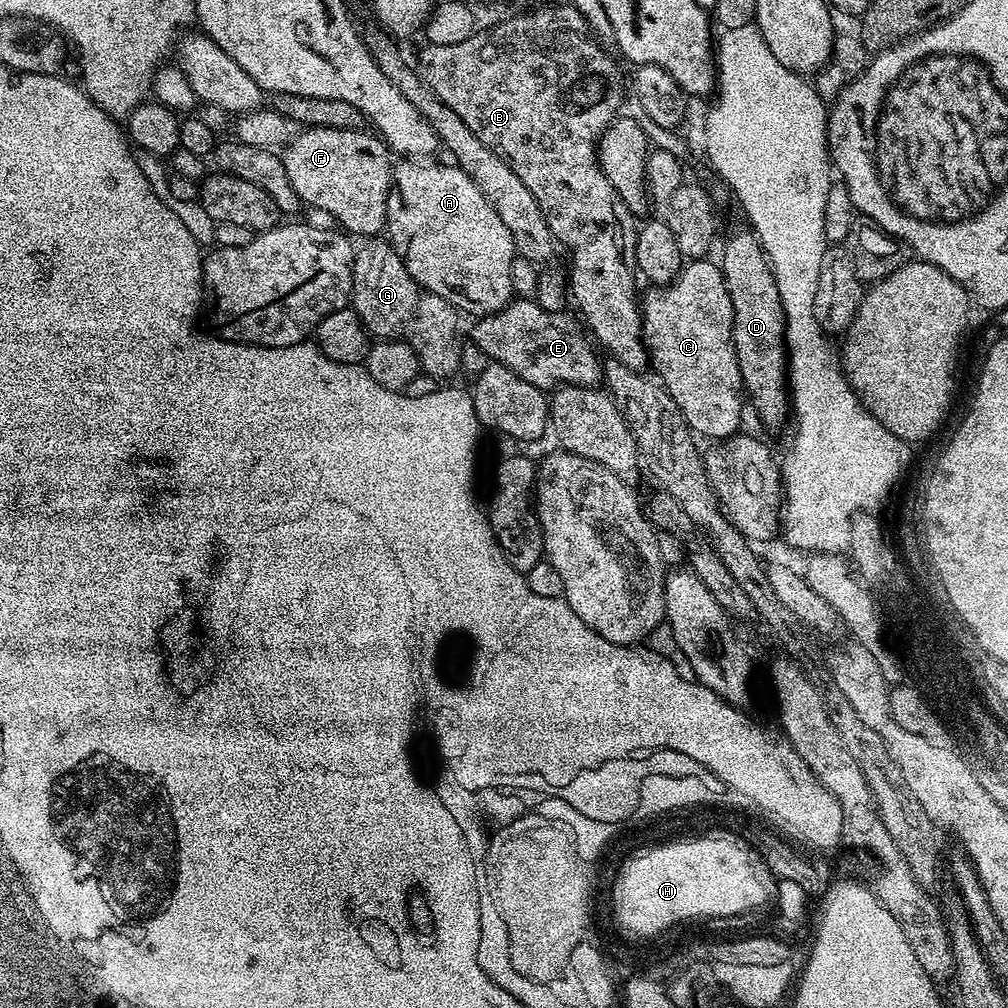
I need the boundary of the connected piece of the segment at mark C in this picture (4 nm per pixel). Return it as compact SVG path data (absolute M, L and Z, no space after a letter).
M691 262L685 263L680 273L669 284L649 287L647 289L649 292L645 296L643 293L642 323L644 326L644 347L648 350L648 359L651 367L653 369L656 367L657 374L655 373L655 375L658 377L659 383L668 391L670 398L674 398L678 410L682 410L688 427L692 429L697 437L703 438L703 436L709 436L709 441L715 442L718 440L726 440L729 436L737 435L741 431L740 419L744 416L744 408L746 412L746 393L744 383L742 382L742 374L738 370L738 358L734 350L732 332L720 332L720 336L712 336L712 318L700 318L700 290L698 290L698 280L696 280L698 276L696 276L696 272L698 272L698 268L692 265Z

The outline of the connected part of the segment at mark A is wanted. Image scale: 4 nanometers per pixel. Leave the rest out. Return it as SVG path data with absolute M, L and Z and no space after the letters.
M404 158L399 161L392 169L392 190L388 193L388 218L386 221L386 236L390 241L393 248L395 248L396 253L400 255L401 262L406 266L406 270L410 270L410 274L416 279L417 285L423 286L427 291L438 294L442 298L446 298L446 302L450 302L457 310L461 313L473 312L473 317L479 318L481 316L489 316L490 313L494 311L494 306L503 306L513 299L514 293L512 291L512 283L510 282L510 266L512 265L512 260L516 255L516 247L514 242L510 238L510 230L506 230L506 226L502 223L502 218L498 218L498 214L494 210L494 206L490 206L490 202L486 202L486 198L482 194L482 190L478 190L478 186L474 186L474 182L467 176L462 169L453 166L451 163L448 164L428 164L432 162L425 162L420 158Z

